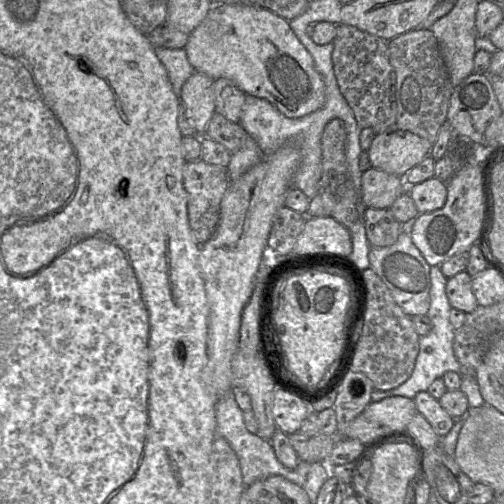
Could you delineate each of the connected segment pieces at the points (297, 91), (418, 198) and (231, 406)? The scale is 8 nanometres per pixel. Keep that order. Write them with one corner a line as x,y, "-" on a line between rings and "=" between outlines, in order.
251,4
213,5
184,47
193,68
213,80
227,78
245,94
269,101
288,118
299,118
325,103
325,84
289,21
=
432,177
421,183
407,186
419,213
432,212
444,206
447,198
447,184
=
232,388
229,392
224,393
218,398
215,404
215,417
217,436
224,437
236,453
240,463
242,480
245,487
259,479
271,475
281,475
300,486
304,485
310,463
299,458
299,462
294,468
284,466
276,457
270,440
264,439
258,434
253,434
247,430
243,421
243,411
240,409
234,398

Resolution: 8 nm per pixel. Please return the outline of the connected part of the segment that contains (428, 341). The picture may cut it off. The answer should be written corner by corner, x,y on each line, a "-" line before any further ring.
439,266
430,267
430,307
427,316
432,322
431,331
419,338
419,352
415,361
414,369
410,377
397,388
390,390
373,389
371,393
371,401
380,401
390,396
404,396
414,399
416,394
421,391
427,391
428,387
436,378
442,378
447,371
460,372
461,366
453,351
453,341
455,329
450,322
451,306
446,294
446,278

